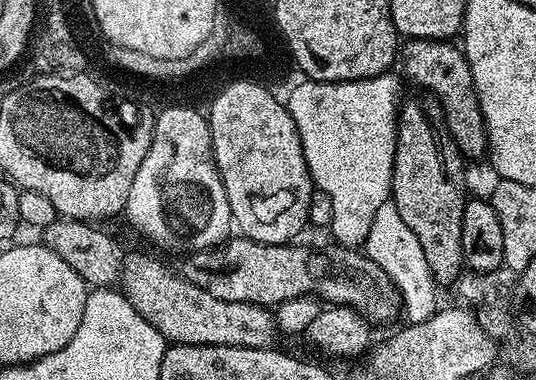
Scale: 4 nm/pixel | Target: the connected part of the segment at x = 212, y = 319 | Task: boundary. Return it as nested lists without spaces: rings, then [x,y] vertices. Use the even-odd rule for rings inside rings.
[[[129,252],[124,259],[122,292],[126,299],[173,345],[241,345],[271,349],[277,344],[278,326],[271,308],[217,299],[202,287],[181,277],[175,268],[163,265],[148,253]]]

